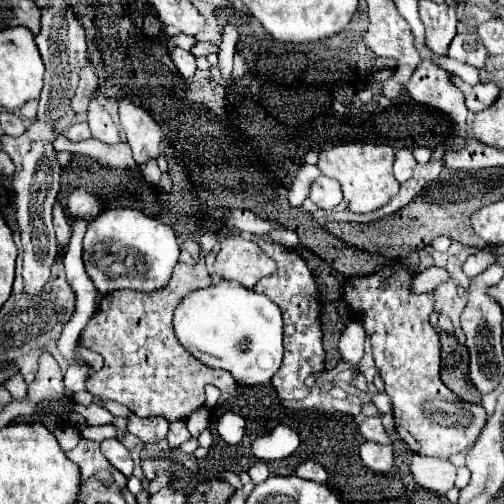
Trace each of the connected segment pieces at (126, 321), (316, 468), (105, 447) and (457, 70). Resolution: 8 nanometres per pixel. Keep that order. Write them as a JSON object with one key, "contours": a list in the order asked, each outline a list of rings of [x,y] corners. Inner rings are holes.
{"contours":[[[[178,263],[172,279],[162,289],[154,289],[150,293],[120,289],[104,295],[98,311],[80,335],[84,347],[104,357],[104,367],[90,377],[86,391],[100,399],[118,401],[140,417],[164,417],[172,421],[204,405],[206,383],[212,383],[222,393],[234,393],[238,387],[234,377],[226,371],[210,369],[198,363],[198,359],[194,359],[178,343],[172,329],[172,313],[178,305],[178,299],[208,285],[210,275],[204,263]]],[[[304,461],[296,469],[296,475],[302,477],[302,479],[308,479],[308,481],[314,481],[314,483],[326,483],[326,479],[328,479],[326,469],[316,461]]],[[[118,439],[102,441],[102,453],[122,475],[126,475],[126,477],[132,475],[132,457],[130,457],[130,451]]],[[[438,59],[442,63],[442,67],[446,67],[450,73],[458,75],[464,83],[470,83],[470,85],[476,85],[480,83],[480,77],[478,77],[478,69],[468,65],[468,63],[462,63],[462,61],[456,61],[456,59]]]]}

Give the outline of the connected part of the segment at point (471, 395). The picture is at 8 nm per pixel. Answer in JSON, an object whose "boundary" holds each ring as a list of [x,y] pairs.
{"boundary":[[[440,333],[442,343],[442,383],[450,387],[460,399],[468,403],[480,403],[482,395],[478,395],[476,387],[468,379],[468,349],[460,345],[454,335]]]}

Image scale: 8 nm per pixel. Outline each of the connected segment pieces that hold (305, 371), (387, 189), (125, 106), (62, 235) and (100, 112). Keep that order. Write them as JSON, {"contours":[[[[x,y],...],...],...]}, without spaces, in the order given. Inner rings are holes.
{"contours":[[[[254,235],[254,241],[278,265],[278,269],[270,277],[260,279],[254,287],[256,293],[270,297],[280,307],[282,317],[284,317],[284,361],[282,361],[280,369],[276,371],[276,375],[272,377],[272,385],[278,391],[280,399],[304,399],[310,393],[304,379],[312,373],[324,371],[322,321],[320,321],[322,305],[320,305],[318,285],[314,281],[312,271],[308,269],[308,265],[296,251],[292,251],[280,243],[264,241],[260,235]]],[[[346,143],[334,145],[332,149],[320,151],[320,175],[336,179],[342,185],[342,201],[334,209],[322,210],[320,222],[332,222],[328,215],[338,209],[350,209],[354,213],[370,213],[386,205],[400,189],[400,183],[392,175],[394,149],[388,145],[368,145],[368,143]]],[[[120,101],[120,123],[126,131],[128,145],[138,165],[144,165],[152,159],[156,161],[162,155],[162,129],[142,107],[130,101]]],[[[56,201],[54,205],[54,229],[56,229],[56,241],[58,241],[58,249],[64,249],[68,247],[68,241],[70,241],[70,225],[68,225],[68,219],[66,219],[66,213],[62,209],[62,205]]],[[[90,101],[88,105],[88,127],[94,139],[114,145],[120,143],[120,133],[112,121],[112,117],[102,109],[102,105],[98,101]]]]}

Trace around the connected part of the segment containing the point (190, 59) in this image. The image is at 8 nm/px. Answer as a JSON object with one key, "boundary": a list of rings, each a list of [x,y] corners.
{"boundary":[[[172,47],[170,49],[170,59],[174,61],[174,65],[178,67],[178,71],[180,71],[180,75],[184,79],[190,79],[194,75],[196,61],[194,61],[194,55],[192,53],[188,53],[188,51],[180,49],[180,47]]]}

